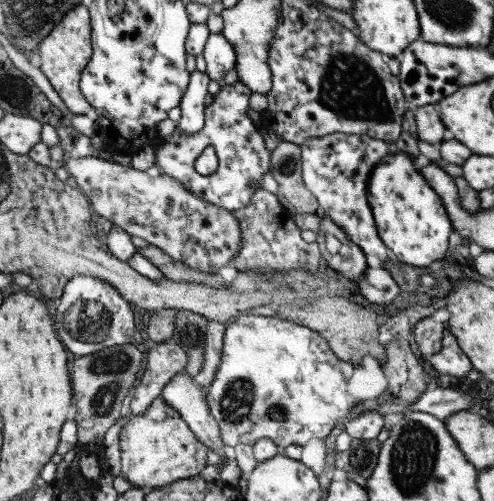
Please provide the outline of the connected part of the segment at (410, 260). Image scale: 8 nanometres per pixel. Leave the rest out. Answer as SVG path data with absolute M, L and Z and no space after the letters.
M394 150L384 155L370 171L366 197L378 237L385 247L394 253L398 261L427 269L432 261L442 260L446 255L448 237L454 228L440 198L416 171L418 161Z

